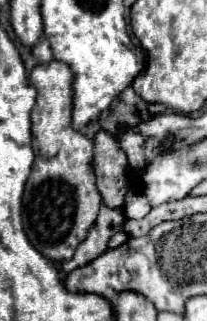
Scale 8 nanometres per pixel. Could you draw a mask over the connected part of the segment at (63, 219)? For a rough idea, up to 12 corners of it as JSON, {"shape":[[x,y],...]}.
{"shape":[[52,60],[36,88],[36,160],[24,232],[66,262],[102,196],[92,140],[76,132],[72,72]]}

